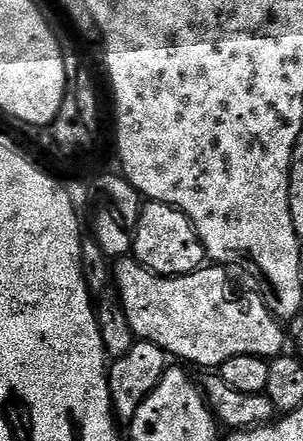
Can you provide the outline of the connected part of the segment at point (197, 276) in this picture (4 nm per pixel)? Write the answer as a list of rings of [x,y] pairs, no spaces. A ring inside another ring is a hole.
[[[133,257],[113,260],[112,283],[128,313],[128,325],[132,325],[135,340],[152,345],[160,345],[167,356],[176,358],[183,364],[195,363],[198,367],[218,369],[224,361],[232,357],[260,357],[271,360],[283,354],[286,335],[282,332],[283,324],[269,311],[261,295],[237,295],[230,284],[227,268],[217,265],[203,265],[199,271],[187,275],[168,277],[154,275],[147,267],[142,267]]]

